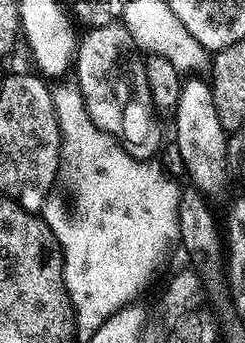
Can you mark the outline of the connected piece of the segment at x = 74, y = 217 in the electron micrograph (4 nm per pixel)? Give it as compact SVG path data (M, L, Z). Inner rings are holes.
M73 82L62 83L57 88L51 90L50 97L52 105L56 109L56 117L58 118L58 128L62 134L62 157L60 160L60 175L64 180L66 178L66 191L70 194L70 211L66 208L66 203L57 197L47 199L44 208L44 218L46 224L52 229L54 236L58 238L59 245L62 246L62 260L64 261L64 281L70 279L70 283L86 283L86 287L98 287L98 291L114 291L114 299L118 299L118 291L130 291L133 300L137 300L142 295L142 290L150 283L150 278L158 271L158 266L166 259L166 254L170 251L170 246L179 242L178 238L178 200L180 198L180 187L177 187L172 180L166 176L164 168L158 164L158 161L148 159L137 159L132 157L121 143L114 139L108 133L94 124L92 117L88 113L88 109L84 105L84 97L78 91L77 86Z

